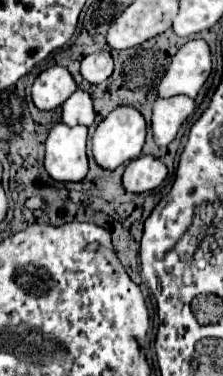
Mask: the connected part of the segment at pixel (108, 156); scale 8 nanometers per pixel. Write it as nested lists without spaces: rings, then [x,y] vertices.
[[[130,106],[112,110],[96,128],[92,136],[92,156],[104,170],[118,166],[140,156],[146,138],[146,120]]]

